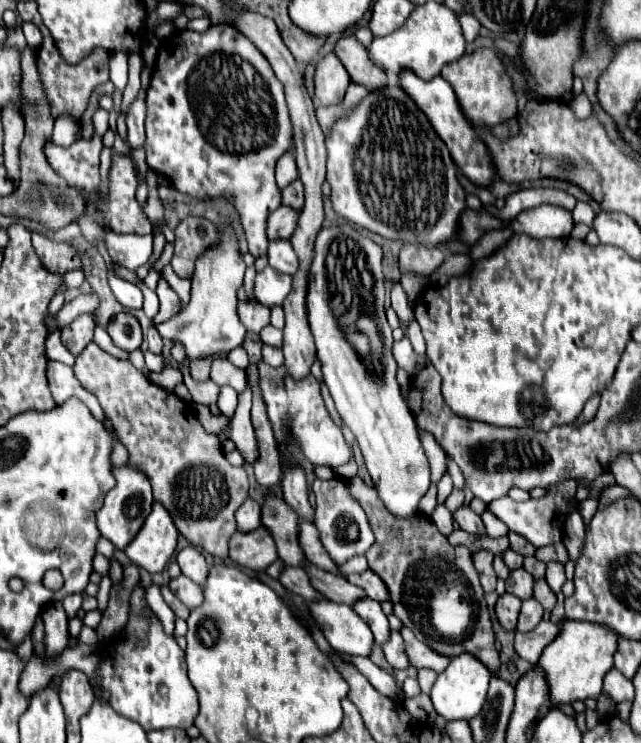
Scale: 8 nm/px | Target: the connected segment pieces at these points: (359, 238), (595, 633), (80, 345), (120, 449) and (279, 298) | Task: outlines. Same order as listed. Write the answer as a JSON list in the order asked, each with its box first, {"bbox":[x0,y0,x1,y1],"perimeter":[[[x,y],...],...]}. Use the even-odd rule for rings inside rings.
[{"bbox":[306,223,430,519],"perimeter":[[[344,223],[344,225],[334,225],[334,227],[324,227],[324,229],[320,229],[320,233],[318,233],[318,237],[316,237],[316,241],[314,241],[314,259],[312,259],[310,277],[308,277],[306,311],[308,311],[308,321],[310,321],[310,329],[312,329],[314,343],[316,343],[316,353],[318,353],[318,359],[320,359],[320,363],[322,363],[322,377],[324,377],[324,383],[328,385],[328,389],[330,389],[330,395],[332,395],[332,399],[334,399],[334,403],[336,403],[336,409],[338,409],[342,421],[350,427],[350,431],[354,433],[354,437],[356,437],[356,441],[358,441],[358,447],[360,447],[360,451],[362,451],[362,455],[364,455],[366,469],[368,469],[368,473],[372,481],[374,481],[374,485],[376,485],[376,491],[378,491],[380,499],[384,501],[384,505],[386,505],[390,511],[396,511],[396,513],[408,511],[408,519],[412,519],[412,517],[418,515],[418,511],[420,511],[418,505],[420,505],[420,499],[426,495],[426,487],[430,487],[430,465],[428,465],[428,457],[426,457],[426,453],[424,453],[424,449],[422,449],[422,443],[420,443],[420,439],[418,439],[416,421],[414,421],[410,409],[406,407],[406,403],[404,403],[404,399],[402,399],[402,395],[400,395],[398,381],[396,381],[398,365],[396,365],[394,355],[392,355],[394,339],[392,339],[392,329],[390,329],[390,325],[388,325],[388,321],[386,321],[386,315],[384,315],[384,299],[382,299],[384,289],[380,289],[380,287],[384,287],[384,275],[382,275],[382,247],[380,247],[378,243],[370,241],[370,237],[368,237],[364,231],[360,231],[360,229],[352,227],[352,225],[346,225],[346,223]],[[354,349],[362,355],[362,359],[364,359],[366,365],[378,363],[378,359],[382,357],[382,349],[384,349],[384,357],[382,357],[380,369],[378,369],[378,371],[368,371],[368,369],[364,367],[364,363],[360,361],[360,355],[358,355]]]},{"bbox":[540,621,616,707],"perimeter":[[[568,621],[562,623],[560,637],[540,655],[540,669],[546,675],[552,707],[572,701],[584,701],[602,693],[602,679],[612,669],[612,653],[616,651],[616,635],[608,625],[576,621],[574,635],[568,635]]]},{"bbox":[62,315,94,355],"perimeter":[[[80,315],[76,317],[70,327],[62,327],[62,343],[64,347],[72,353],[72,355],[80,355],[80,351],[92,341],[92,333],[94,333],[94,319],[92,315]]]},{"bbox":[112,433,130,467],"perimeter":[[[112,433],[112,439],[114,439],[114,451],[112,451],[112,463],[114,463],[114,467],[128,465],[128,459],[130,459],[128,449],[122,445],[122,441],[120,441],[120,437],[116,433]]]},{"bbox":[254,267,292,307],"perimeter":[[[266,267],[264,271],[260,271],[254,281],[256,301],[260,301],[266,307],[282,305],[290,289],[292,289],[292,277],[272,267]]]}]

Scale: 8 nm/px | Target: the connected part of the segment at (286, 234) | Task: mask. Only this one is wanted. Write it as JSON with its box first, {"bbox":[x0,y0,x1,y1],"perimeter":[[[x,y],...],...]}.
{"bbox":[268,205,300,239],"perimeter":[[[280,205],[272,217],[268,217],[268,237],[280,237],[280,239],[290,239],[294,235],[294,229],[298,225],[300,211]]]}

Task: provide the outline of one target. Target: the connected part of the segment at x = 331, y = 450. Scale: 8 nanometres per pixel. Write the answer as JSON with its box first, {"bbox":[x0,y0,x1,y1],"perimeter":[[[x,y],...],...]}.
{"bbox":[258,361,350,467],"perimeter":[[[264,361],[258,363],[258,385],[262,391],[262,399],[266,405],[266,413],[270,419],[270,425],[274,429],[274,439],[276,441],[294,441],[300,451],[312,461],[314,465],[328,465],[328,467],[338,467],[350,459],[350,449],[344,441],[342,431],[334,425],[330,419],[318,381],[314,375],[308,375],[306,379],[292,379],[286,371],[286,367],[270,367]]]}

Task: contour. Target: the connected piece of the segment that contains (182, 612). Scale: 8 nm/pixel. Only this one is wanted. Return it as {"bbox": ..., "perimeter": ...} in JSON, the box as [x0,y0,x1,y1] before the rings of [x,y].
{"bbox":[160,585,190,619],"perimeter":[[[164,585],[164,587],[160,587],[160,591],[162,591],[162,597],[164,597],[164,601],[170,605],[170,609],[176,613],[176,617],[180,617],[180,619],[188,619],[188,615],[190,615],[190,609],[180,601],[180,599],[176,599],[174,595],[172,595],[172,591]]]}

